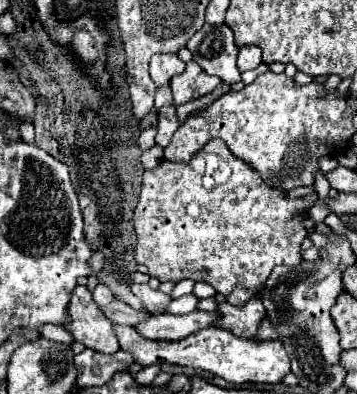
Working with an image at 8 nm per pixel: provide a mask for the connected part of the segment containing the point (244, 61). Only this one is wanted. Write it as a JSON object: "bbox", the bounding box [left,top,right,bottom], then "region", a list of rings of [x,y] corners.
{"bbox":[238,45,262,71],"region":[[[244,45],[238,53],[238,69],[240,71],[248,71],[248,69],[256,69],[262,63],[260,57],[260,47],[256,45]]]}

